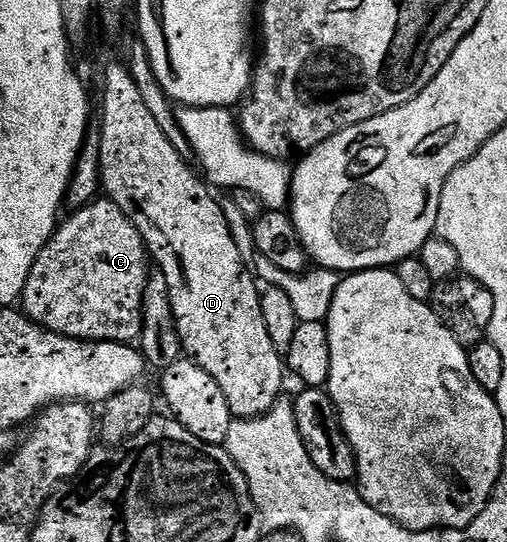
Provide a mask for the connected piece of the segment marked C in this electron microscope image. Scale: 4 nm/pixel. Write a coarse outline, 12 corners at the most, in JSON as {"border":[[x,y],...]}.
{"border":[[109,200],[55,229],[20,299],[81,342],[137,343],[152,259]]}

